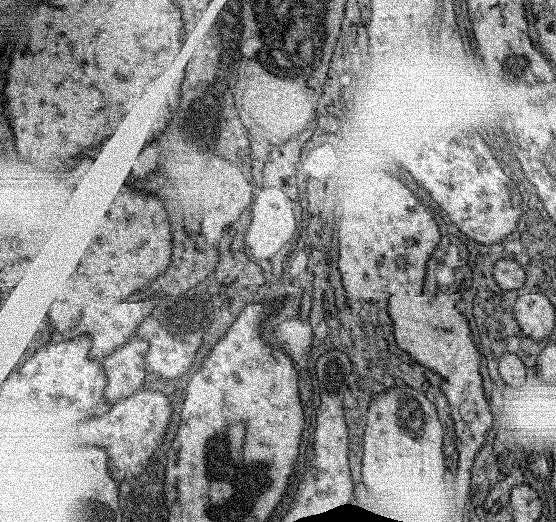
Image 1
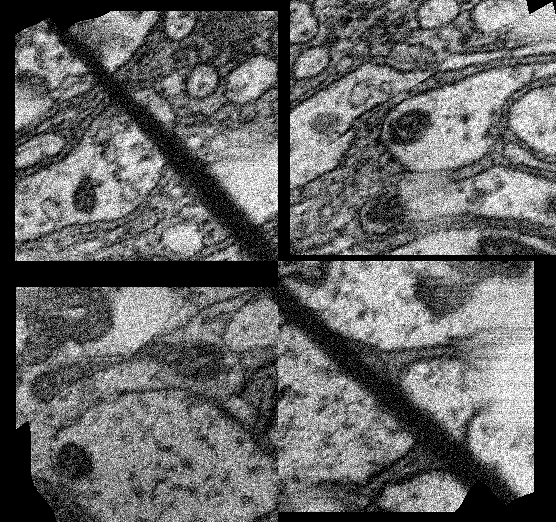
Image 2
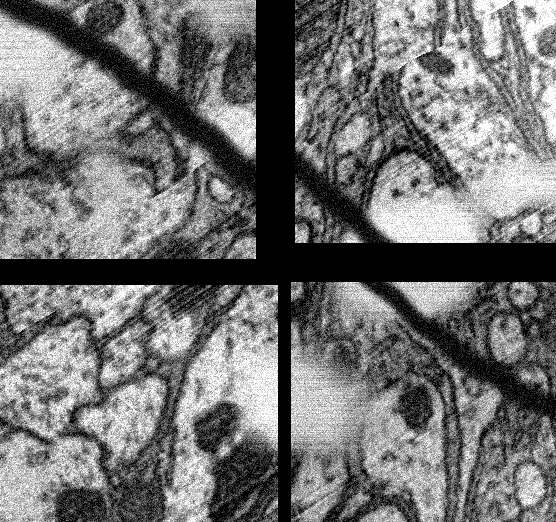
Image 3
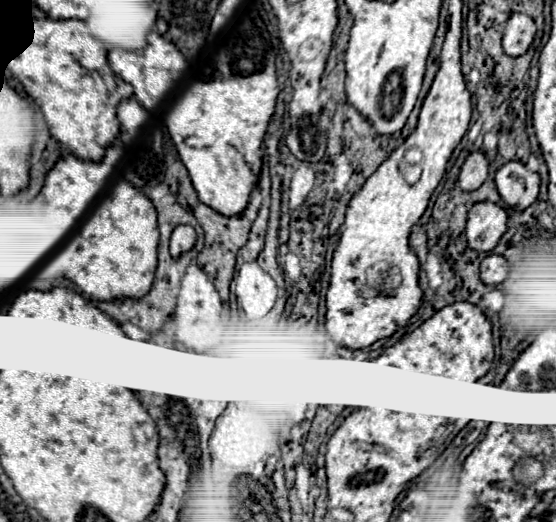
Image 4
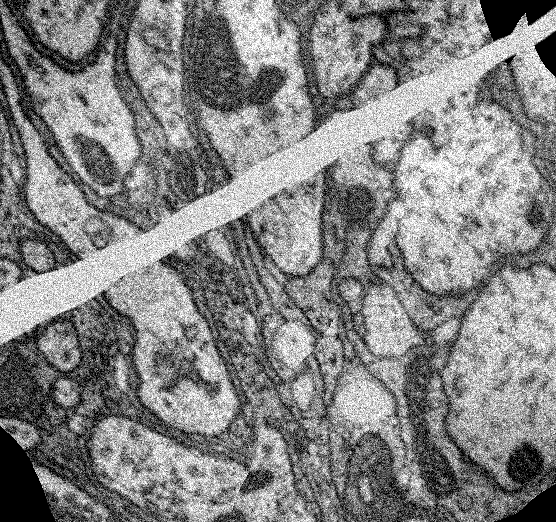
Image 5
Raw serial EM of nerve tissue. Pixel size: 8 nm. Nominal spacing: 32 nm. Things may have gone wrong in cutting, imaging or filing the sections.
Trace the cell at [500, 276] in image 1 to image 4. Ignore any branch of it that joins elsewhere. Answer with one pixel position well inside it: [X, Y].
[495, 268]

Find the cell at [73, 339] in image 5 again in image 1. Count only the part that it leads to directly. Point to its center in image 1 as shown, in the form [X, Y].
[537, 318]

